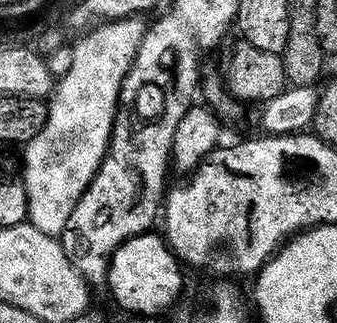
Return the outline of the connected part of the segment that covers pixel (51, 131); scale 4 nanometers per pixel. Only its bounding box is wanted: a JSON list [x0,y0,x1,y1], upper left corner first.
[21,17,144,236]

